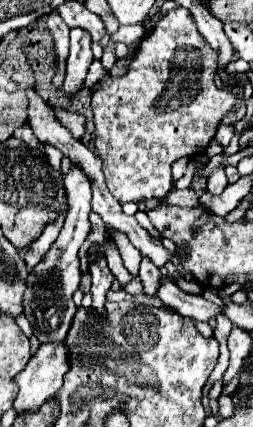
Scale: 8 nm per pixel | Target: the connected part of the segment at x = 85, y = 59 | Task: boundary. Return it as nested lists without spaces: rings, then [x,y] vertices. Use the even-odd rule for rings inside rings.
[[[74,28],[70,30],[70,56],[68,56],[68,70],[66,70],[66,80],[62,86],[62,94],[72,98],[76,96],[76,92],[82,88],[88,66],[92,64],[94,56],[90,50],[90,34],[82,28]]]

